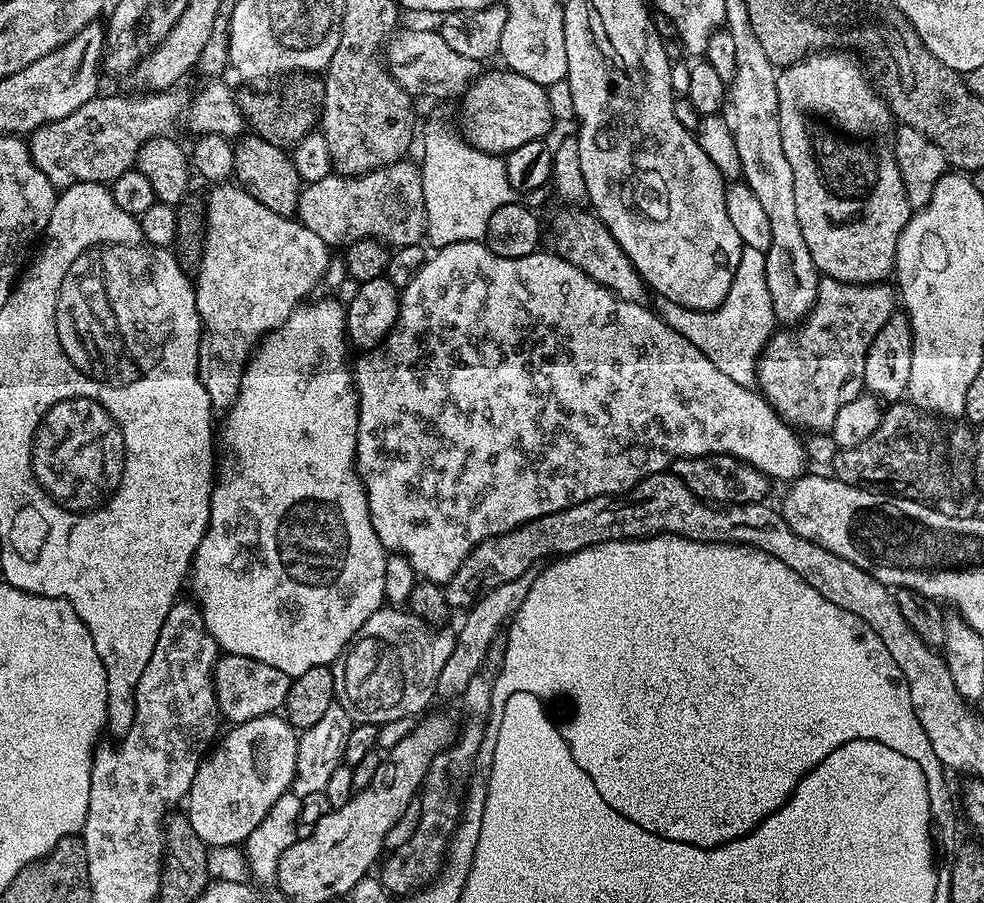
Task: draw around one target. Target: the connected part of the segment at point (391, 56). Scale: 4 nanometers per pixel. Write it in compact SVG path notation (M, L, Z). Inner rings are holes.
M439 31L402 32L387 45L386 63L398 86L402 86L402 90L409 92L413 98L429 96L432 100L455 101L463 97L481 75L481 61L462 58L462 54L455 52L446 43L446 38L442 38Z

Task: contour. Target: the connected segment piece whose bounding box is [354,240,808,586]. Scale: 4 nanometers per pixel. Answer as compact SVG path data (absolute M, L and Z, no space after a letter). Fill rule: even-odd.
M471 240L468 243L451 244L446 248L439 249L435 254L437 256L429 255L425 259L424 265L413 280L400 292L400 313L392 328L392 333L386 337L380 347L373 348L367 354L361 355L364 357L358 362L355 361L354 364L356 397L360 399L360 418L358 420L358 438L356 439L356 470L360 474L360 481L364 483L364 489L368 495L370 522L374 526L374 534L378 534L382 546L389 553L404 556L406 562L410 562L410 566L416 571L417 577L421 581L446 586L458 574L460 567L468 561L468 556L471 555L473 549L479 547L480 544L485 544L496 536L505 536L508 532L513 532L532 520L541 520L544 516L562 512L567 508L577 508L579 504L587 500L593 500L599 496L616 498L621 494L631 493L628 491L631 488L633 491L647 476L656 476L659 472L671 469L681 458L733 456L735 460L740 460L743 464L754 466L772 482L776 482L776 480L793 482L805 475L804 463L807 462L808 456L804 453L803 442L796 437L799 435L792 426L781 419L759 391L743 388L733 379L726 378L725 374L722 374L722 370L718 370L718 366L714 366L714 362L710 362L710 358L706 358L706 354L702 354L702 350L698 350L698 346L694 346L694 342L686 342L686 338L682 338L682 334L678 334L678 330L674 330L662 317L657 316L651 307L644 308L643 303L634 304L618 299L609 288L603 288L598 282L594 282L594 278L590 278L582 270L578 270L576 266L566 262L552 250L549 252L537 250L526 257L506 258L492 253L486 243Z

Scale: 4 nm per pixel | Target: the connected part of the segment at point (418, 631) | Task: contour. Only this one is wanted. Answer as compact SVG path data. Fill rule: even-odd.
M385 606L377 610L362 626L360 635L348 645L343 657L344 673L338 676L338 692L356 724L381 726L396 719L416 718L434 700L436 680L442 674L447 659L455 648L456 637L448 630L437 630L425 624L411 611L396 606Z

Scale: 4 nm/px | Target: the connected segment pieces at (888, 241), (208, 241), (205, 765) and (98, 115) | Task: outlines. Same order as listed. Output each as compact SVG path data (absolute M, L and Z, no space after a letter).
M847 50L804 57L777 75L776 89L782 150L790 162L790 170L794 170L798 226L802 226L802 238L806 238L806 250L814 258L816 271L847 284L887 281L896 267L898 238L914 211L908 205L906 186L898 170L895 150L898 124L887 102L877 92L865 65Z
M221 183L212 190L206 196L204 258L195 277L194 287L196 305L206 333L206 343L200 353L204 389L210 394L213 409L228 410L240 393L240 383L244 378L246 357L250 349L269 333L283 327L292 312L313 295L311 292L315 290L316 283L328 272L330 245L322 242L322 238L318 238L314 230L301 224L299 219L266 210L262 202L255 200L235 183Z
M283 715L254 718L245 724L229 727L227 732L201 760L200 768L194 774L194 782L186 797L186 815L190 826L194 826L194 834L198 834L198 838L202 838L202 842L212 850L234 848L248 841L254 830L258 830L258 826L270 814L278 798L290 791L296 778L300 746L298 732Z
M176 90L148 92L140 94L144 96L137 100L97 94L90 102L74 110L74 114L58 122L44 124L31 133L32 161L60 190L84 182L108 184L133 171L146 142L175 133L188 108L187 102L178 93Z

